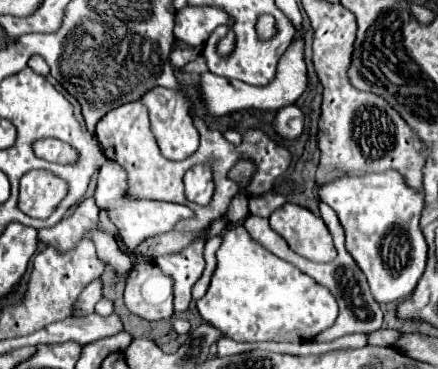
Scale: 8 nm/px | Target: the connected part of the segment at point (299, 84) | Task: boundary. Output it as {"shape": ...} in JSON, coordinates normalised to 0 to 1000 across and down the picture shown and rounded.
{"shape":[[[676,111],[658,127],[648,154],[639,157],[635,198],[621,225],[598,236],[562,230],[553,220],[518,214],[473,192],[459,203],[452,260],[461,274],[470,274],[470,301],[479,312],[516,312],[530,301],[566,301],[566,295],[635,301],[639,290],[671,279],[694,252],[699,230],[703,230],[703,214],[699,214],[699,171],[694,171],[694,117]]]}

